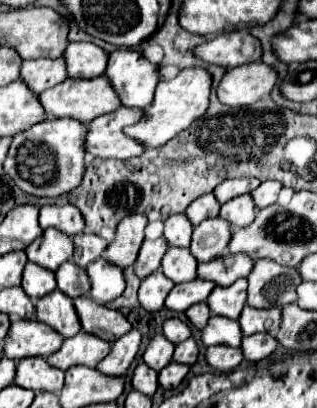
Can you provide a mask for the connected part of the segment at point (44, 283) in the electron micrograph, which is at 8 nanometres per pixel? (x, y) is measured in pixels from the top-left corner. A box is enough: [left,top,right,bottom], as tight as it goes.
[23,262,57,298]

